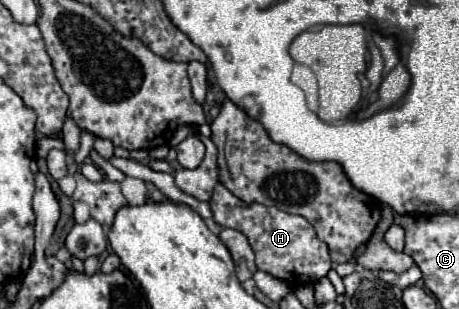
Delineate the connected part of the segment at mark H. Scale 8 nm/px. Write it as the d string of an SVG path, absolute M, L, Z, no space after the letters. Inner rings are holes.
M216 184L210 208L214 212L214 222L224 228L234 228L248 238L256 254L256 266L262 272L268 272L274 278L284 280L290 288L314 284L324 278L332 268L328 246L316 238L316 232L308 220L302 216L286 214L274 206L264 204L246 204L234 194L230 194L222 184ZM316 238L316 242L314 242Z

